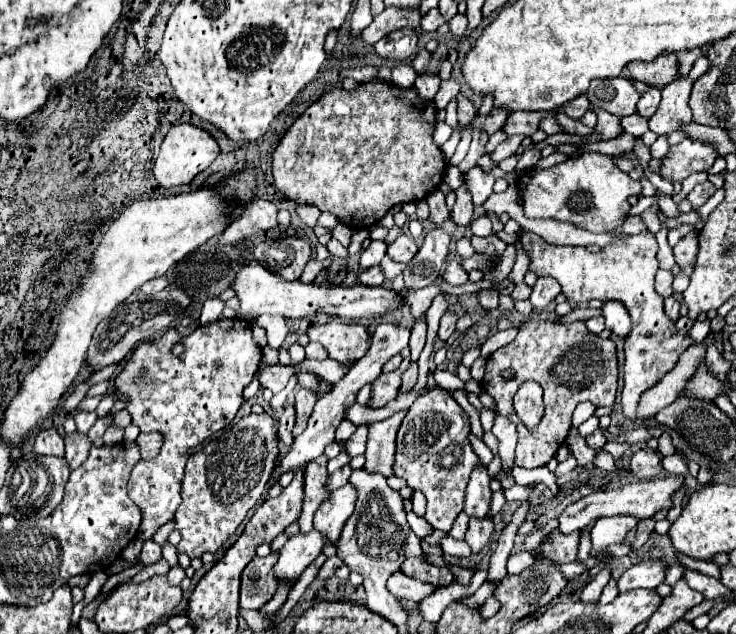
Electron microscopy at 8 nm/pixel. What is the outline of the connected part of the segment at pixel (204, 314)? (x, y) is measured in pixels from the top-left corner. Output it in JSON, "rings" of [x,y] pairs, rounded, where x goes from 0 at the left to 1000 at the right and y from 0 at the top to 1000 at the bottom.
{"rings":[[[283,472],[277,481],[272,497],[272,511],[274,514],[298,505],[298,498],[306,484],[306,476],[296,472]]]}

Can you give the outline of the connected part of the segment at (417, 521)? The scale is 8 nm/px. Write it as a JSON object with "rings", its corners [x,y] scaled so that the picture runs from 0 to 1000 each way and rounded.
{"rings":[[[560,804],[554,808],[554,826],[557,826],[557,833],[565,839],[565,845],[571,845],[571,849],[577,849],[590,838],[587,828],[582,825],[577,817],[568,814],[568,811],[563,811]]]}

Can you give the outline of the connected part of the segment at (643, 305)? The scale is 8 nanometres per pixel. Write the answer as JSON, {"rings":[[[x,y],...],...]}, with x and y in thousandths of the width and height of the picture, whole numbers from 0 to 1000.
{"rings":[[[712,366],[709,375],[709,391],[720,407],[720,420],[717,426],[726,429],[728,435],[750,435],[758,442],[758,448],[764,451],[766,467],[785,483],[796,483],[804,470],[813,470],[818,476],[823,473],[842,473],[859,502],[859,524],[851,530],[851,543],[848,543],[848,558],[851,558],[851,571],[848,571],[848,612],[845,612],[845,647],[848,653],[855,655],[851,659],[864,659],[864,640],[870,631],[870,621],[880,612],[886,612],[905,587],[910,587],[916,580],[916,574],[921,571],[924,558],[940,543],[940,536],[935,533],[935,527],[924,527],[916,517],[916,508],[908,505],[908,498],[902,495],[899,486],[899,467],[889,457],[889,435],[894,426],[894,410],[891,410],[891,397],[894,397],[894,385],[889,369],[867,369],[867,372],[856,372],[851,382],[834,382],[823,391],[818,391],[813,401],[802,401],[796,391],[791,388],[755,388],[755,385],[745,385],[739,375],[734,375],[731,369],[723,366]]]}

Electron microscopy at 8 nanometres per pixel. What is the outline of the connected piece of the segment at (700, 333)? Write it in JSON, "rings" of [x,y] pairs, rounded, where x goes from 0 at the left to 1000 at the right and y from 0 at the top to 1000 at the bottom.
{"rings":[[[961,502],[958,506],[946,506],[936,521],[938,530],[944,530],[944,539],[954,539],[965,522],[966,505]]]}

